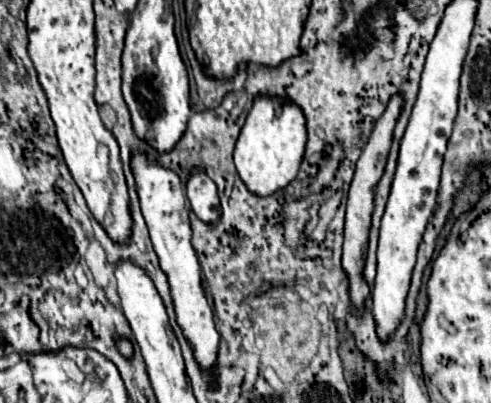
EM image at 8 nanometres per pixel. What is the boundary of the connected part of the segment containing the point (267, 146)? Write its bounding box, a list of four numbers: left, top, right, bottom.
[234,94,306,196]

